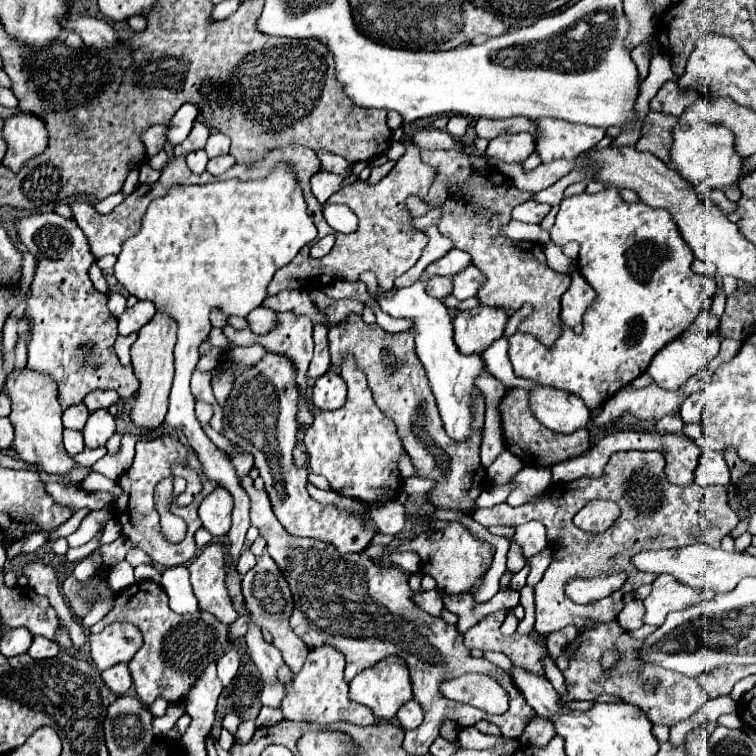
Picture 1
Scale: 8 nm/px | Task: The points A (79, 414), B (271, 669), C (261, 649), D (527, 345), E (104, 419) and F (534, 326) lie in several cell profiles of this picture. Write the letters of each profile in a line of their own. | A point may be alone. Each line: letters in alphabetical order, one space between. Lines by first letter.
A
B C
D
E
F

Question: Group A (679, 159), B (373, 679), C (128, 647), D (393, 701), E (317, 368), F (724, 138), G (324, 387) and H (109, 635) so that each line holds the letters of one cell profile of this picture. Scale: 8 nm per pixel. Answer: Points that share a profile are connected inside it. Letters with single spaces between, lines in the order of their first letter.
A F
B D
C H
E
G

